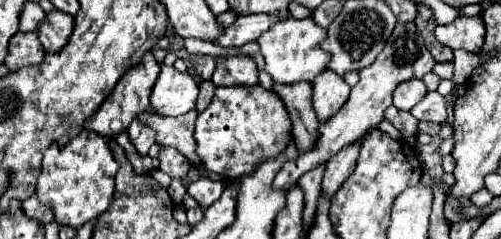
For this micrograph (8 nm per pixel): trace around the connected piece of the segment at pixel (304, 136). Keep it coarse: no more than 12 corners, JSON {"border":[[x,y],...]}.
{"border":[[274,85],[294,123],[298,149],[318,137],[312,85]]}

